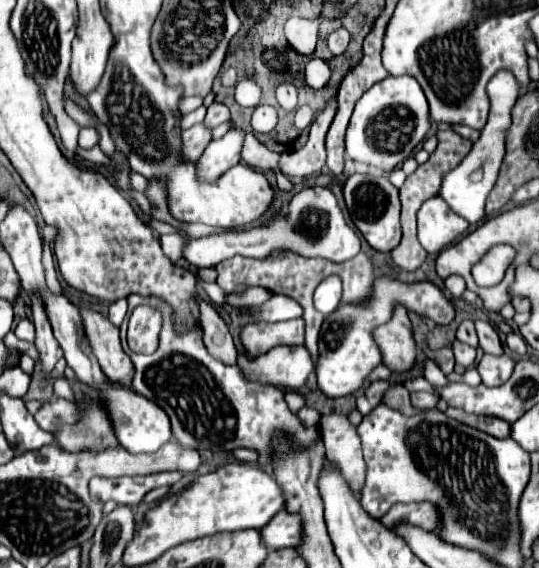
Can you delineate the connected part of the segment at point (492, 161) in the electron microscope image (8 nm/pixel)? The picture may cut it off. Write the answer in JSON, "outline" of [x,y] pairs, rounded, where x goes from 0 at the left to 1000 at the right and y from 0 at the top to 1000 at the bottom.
{"outline":[[[926,125],[918,132],[918,139],[911,139],[911,146],[904,150],[904,167],[911,174],[907,213],[896,224],[889,245],[878,252],[866,276],[822,312],[818,336],[814,336],[814,347],[837,364],[837,371],[855,379],[870,393],[885,393],[889,382],[896,382],[900,354],[922,319],[922,308],[926,308],[926,298],[929,298],[929,287],[937,276],[941,231],[948,224],[948,192],[963,171],[963,153],[955,153],[955,139],[948,139],[944,125]]]}

